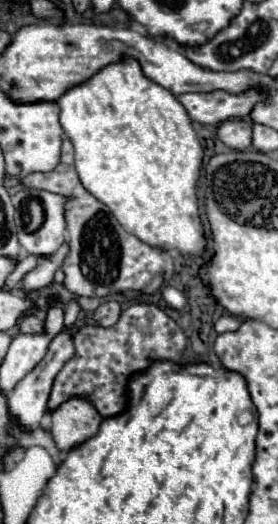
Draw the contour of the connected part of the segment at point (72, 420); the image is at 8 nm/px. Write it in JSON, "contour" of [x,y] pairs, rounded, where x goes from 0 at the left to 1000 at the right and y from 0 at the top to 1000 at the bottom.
{"contour":[[[248,761],[183,792],[183,830],[205,857],[248,861],[263,849],[291,849],[349,826],[363,803],[371,796],[313,761]]]}

